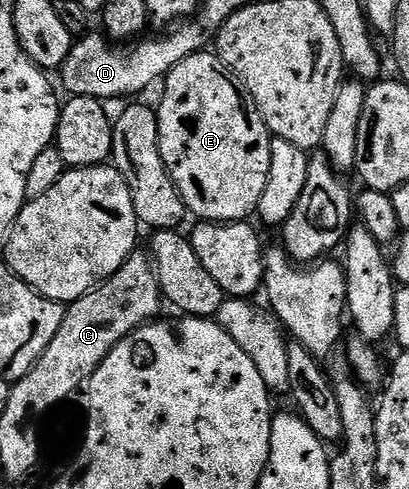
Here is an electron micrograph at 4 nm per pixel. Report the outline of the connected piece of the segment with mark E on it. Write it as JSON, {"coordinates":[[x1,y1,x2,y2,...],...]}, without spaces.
{"coordinates":[[210,50,184,58,184,62,166,73,165,84,162,101,156,104,158,145,162,161,166,163,166,169,182,195,182,201,202,222,249,221,258,211,264,186,268,186,272,139,272,133,256,102,250,97,250,91,242,85,240,77,230,71,228,65]]}

